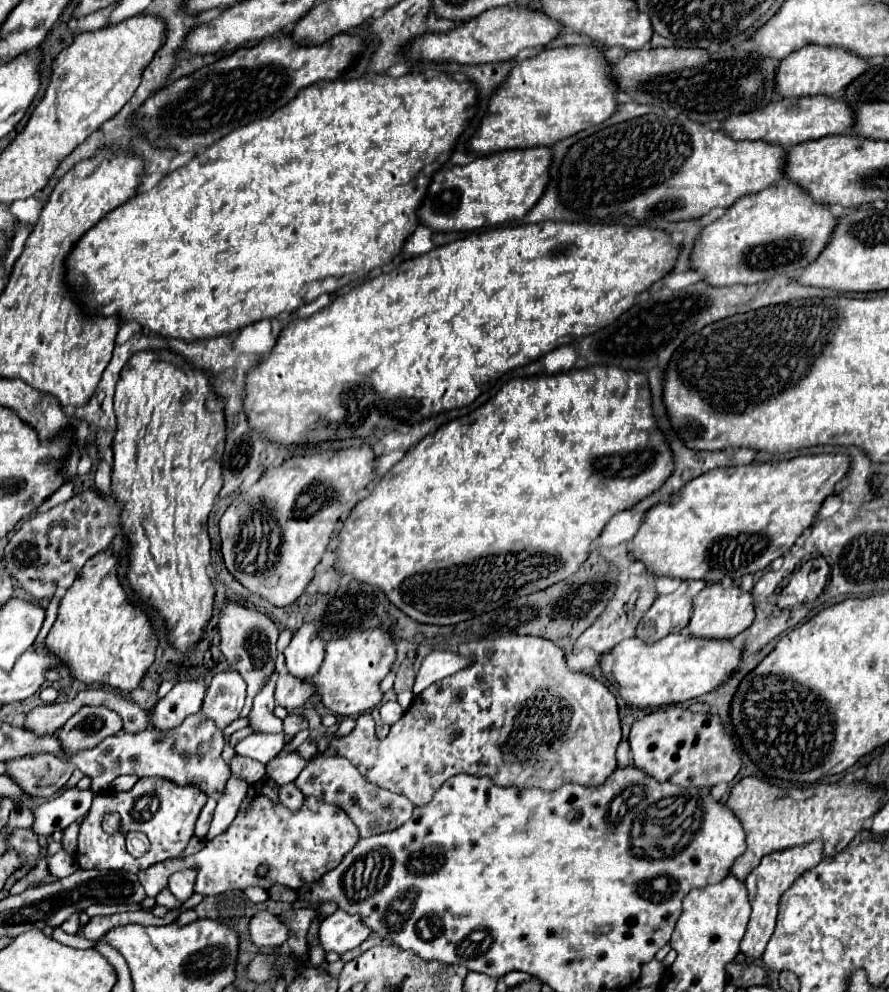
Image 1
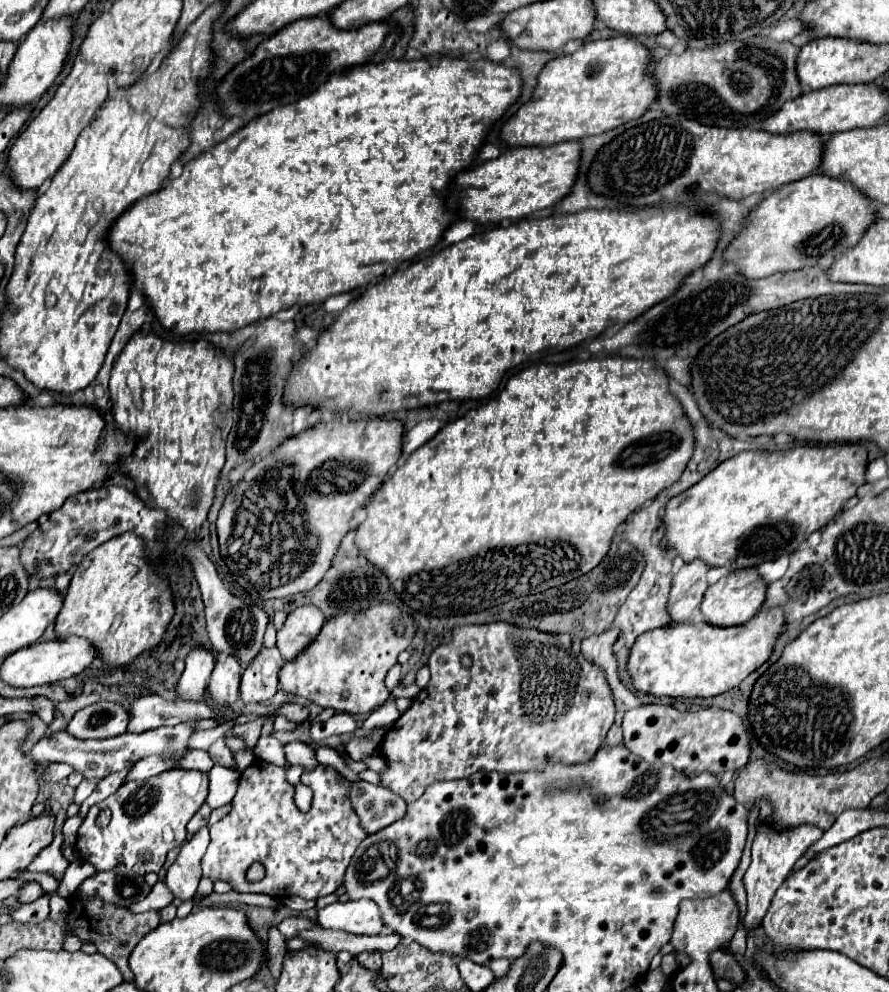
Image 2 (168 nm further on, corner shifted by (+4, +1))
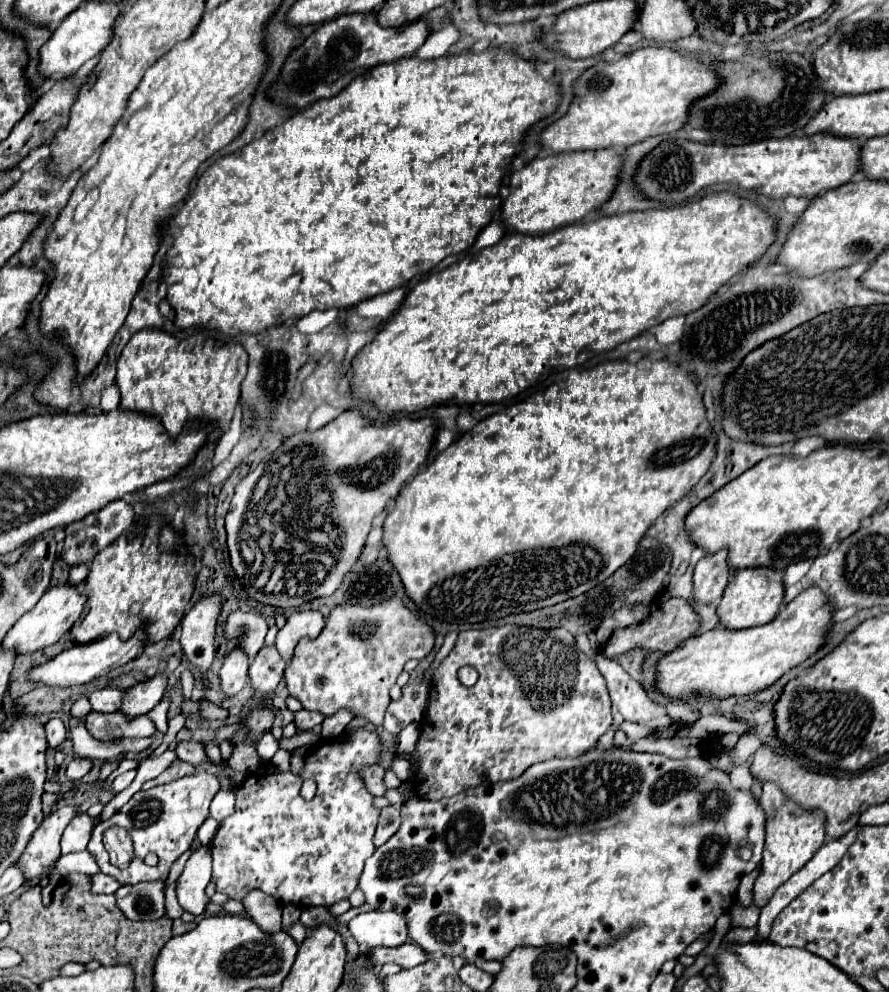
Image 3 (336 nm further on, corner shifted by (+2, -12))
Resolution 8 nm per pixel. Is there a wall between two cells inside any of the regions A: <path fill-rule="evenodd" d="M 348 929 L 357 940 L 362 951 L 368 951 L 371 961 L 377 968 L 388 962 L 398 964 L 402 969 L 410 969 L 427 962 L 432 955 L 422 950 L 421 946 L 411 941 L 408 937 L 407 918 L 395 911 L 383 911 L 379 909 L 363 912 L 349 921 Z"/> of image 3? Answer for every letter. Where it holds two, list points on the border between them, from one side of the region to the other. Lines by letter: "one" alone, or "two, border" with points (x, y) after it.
A: two, border (409, 939), (395, 946), (380, 946), (367, 950)

